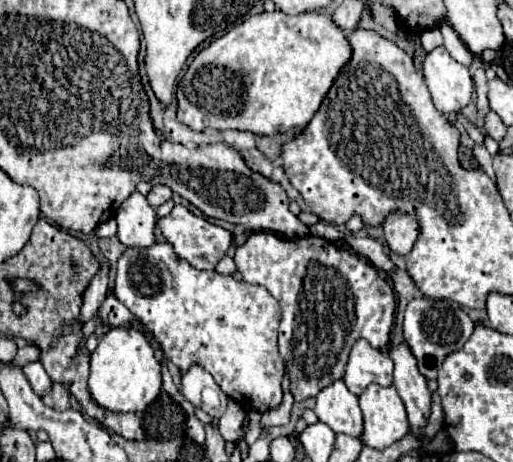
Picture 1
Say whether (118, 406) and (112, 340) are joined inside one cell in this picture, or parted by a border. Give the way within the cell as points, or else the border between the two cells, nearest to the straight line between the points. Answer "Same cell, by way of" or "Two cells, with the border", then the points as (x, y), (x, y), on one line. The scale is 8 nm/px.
Same cell, by way of (117, 389)

